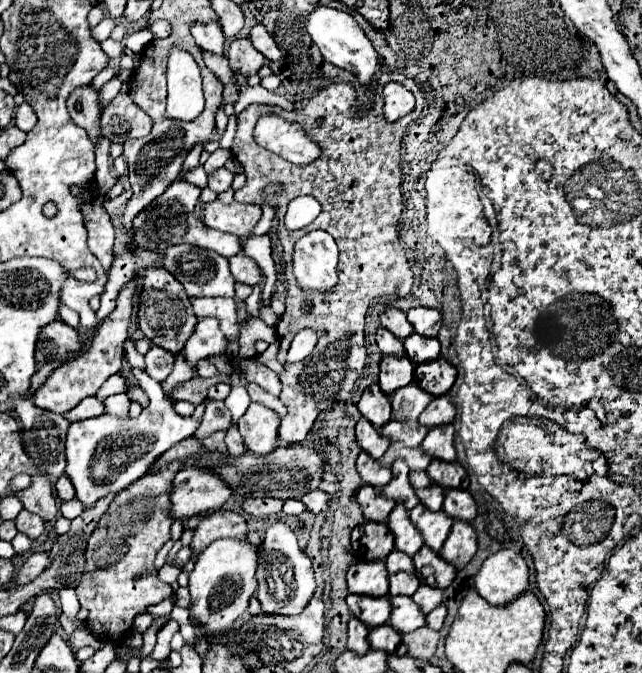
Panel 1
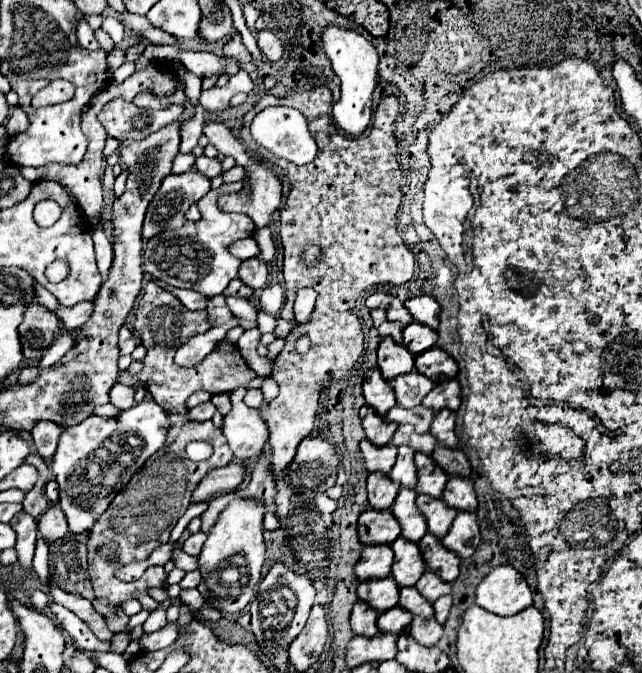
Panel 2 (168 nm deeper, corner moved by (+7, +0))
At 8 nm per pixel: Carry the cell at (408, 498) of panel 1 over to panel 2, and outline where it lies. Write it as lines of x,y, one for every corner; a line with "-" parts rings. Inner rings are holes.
400,446
398,448
398,458
396,464
392,468
392,472
388,474
390,480
398,482
402,488
414,488
416,486
416,466
414,466
414,452
408,446

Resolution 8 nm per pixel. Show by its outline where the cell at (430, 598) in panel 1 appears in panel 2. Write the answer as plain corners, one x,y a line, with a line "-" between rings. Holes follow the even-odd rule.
424,572
422,574
422,578
416,582
416,590
420,590
420,594
424,596
424,598
428,598
428,602
434,602
436,598
440,598
440,596
444,596
444,594
450,594
450,584
448,582
444,582
444,580
440,580
436,574
432,574
432,572

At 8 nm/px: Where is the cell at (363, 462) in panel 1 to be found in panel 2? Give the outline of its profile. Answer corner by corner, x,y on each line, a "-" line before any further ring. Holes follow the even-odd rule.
368,440
360,442
360,452
364,456
364,464
368,472
382,472
388,474
396,462
396,446
374,446

